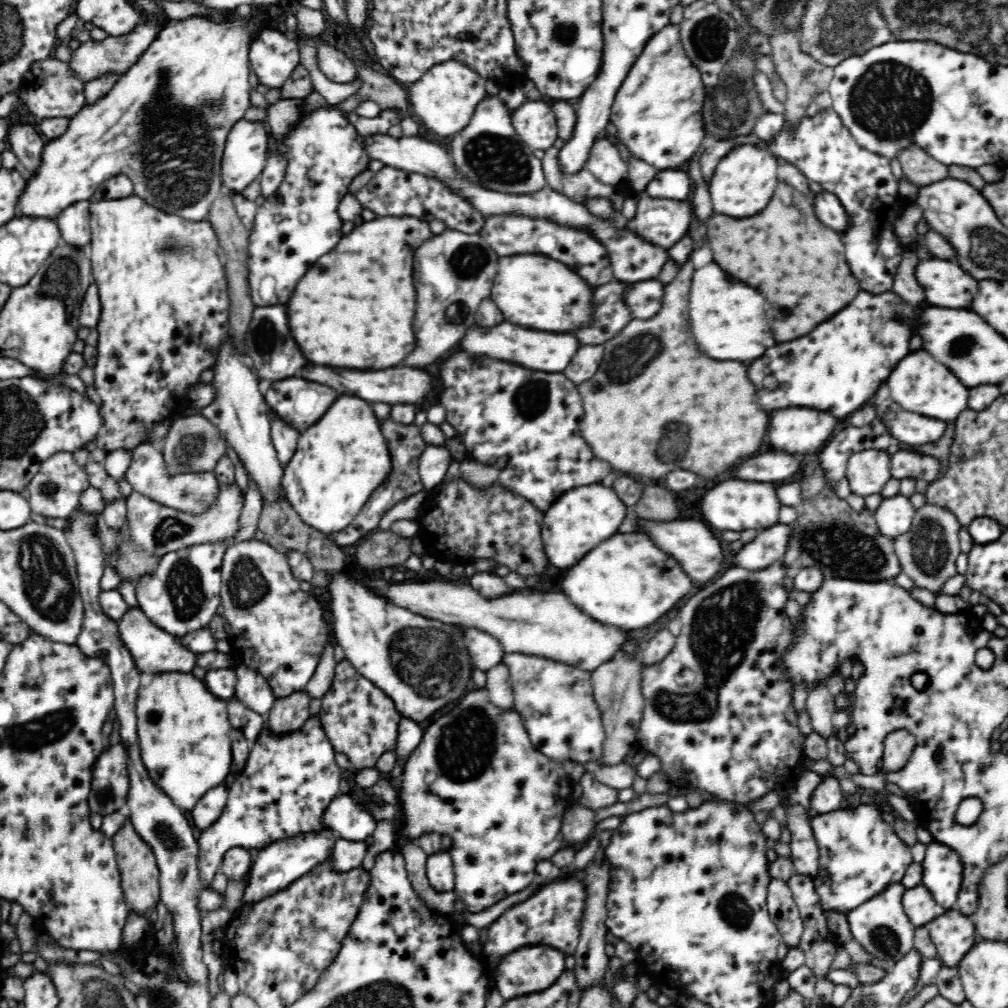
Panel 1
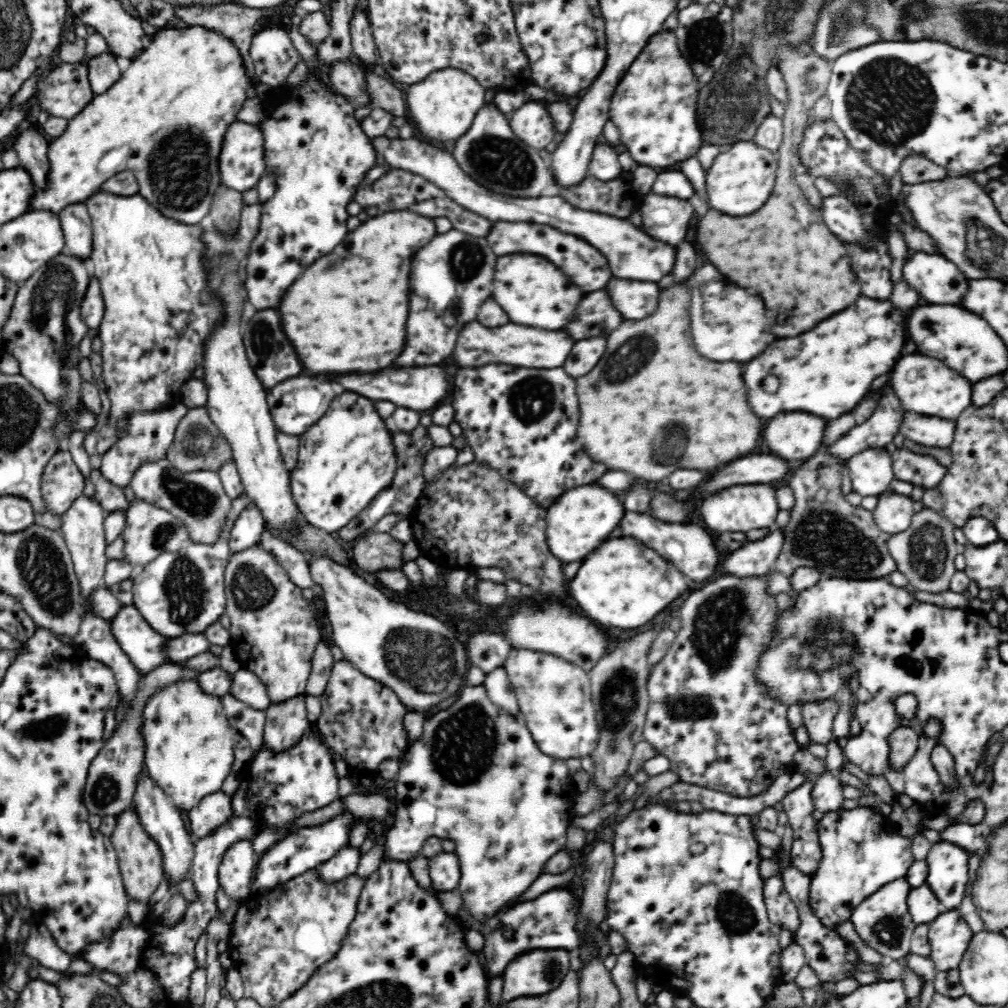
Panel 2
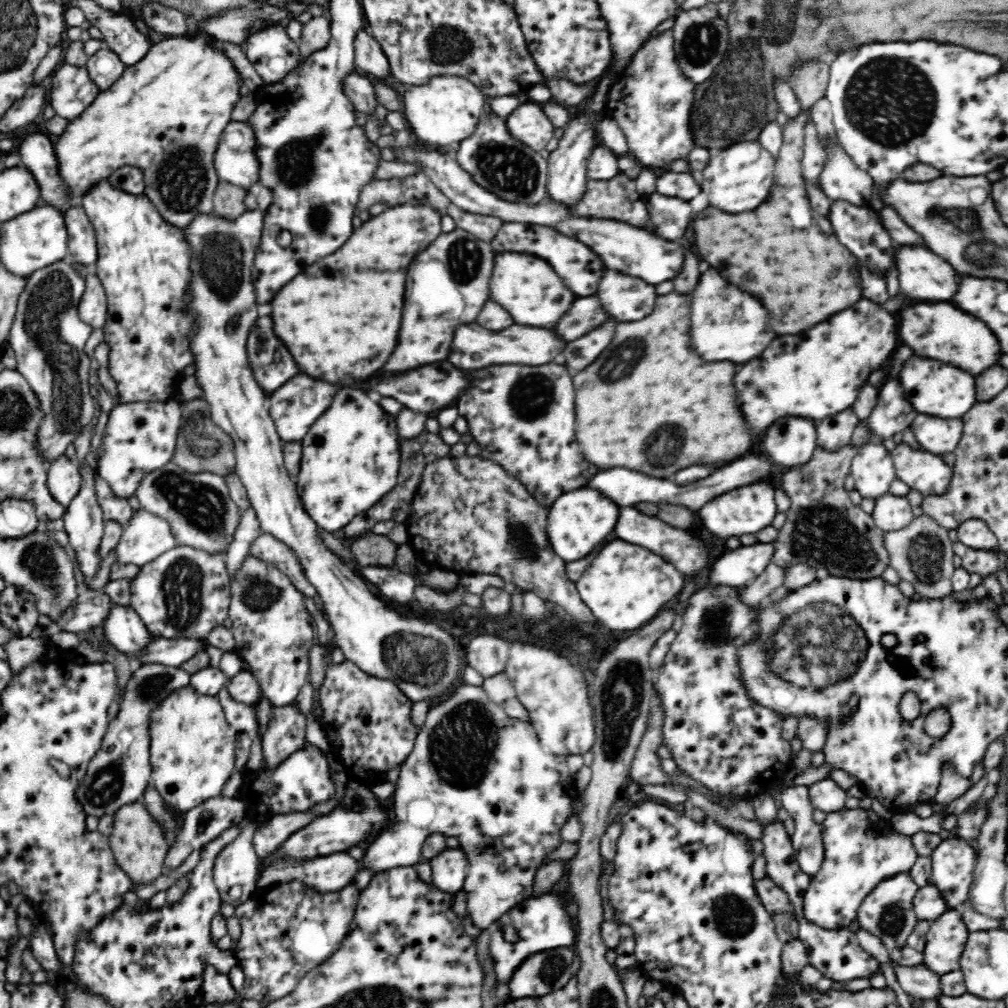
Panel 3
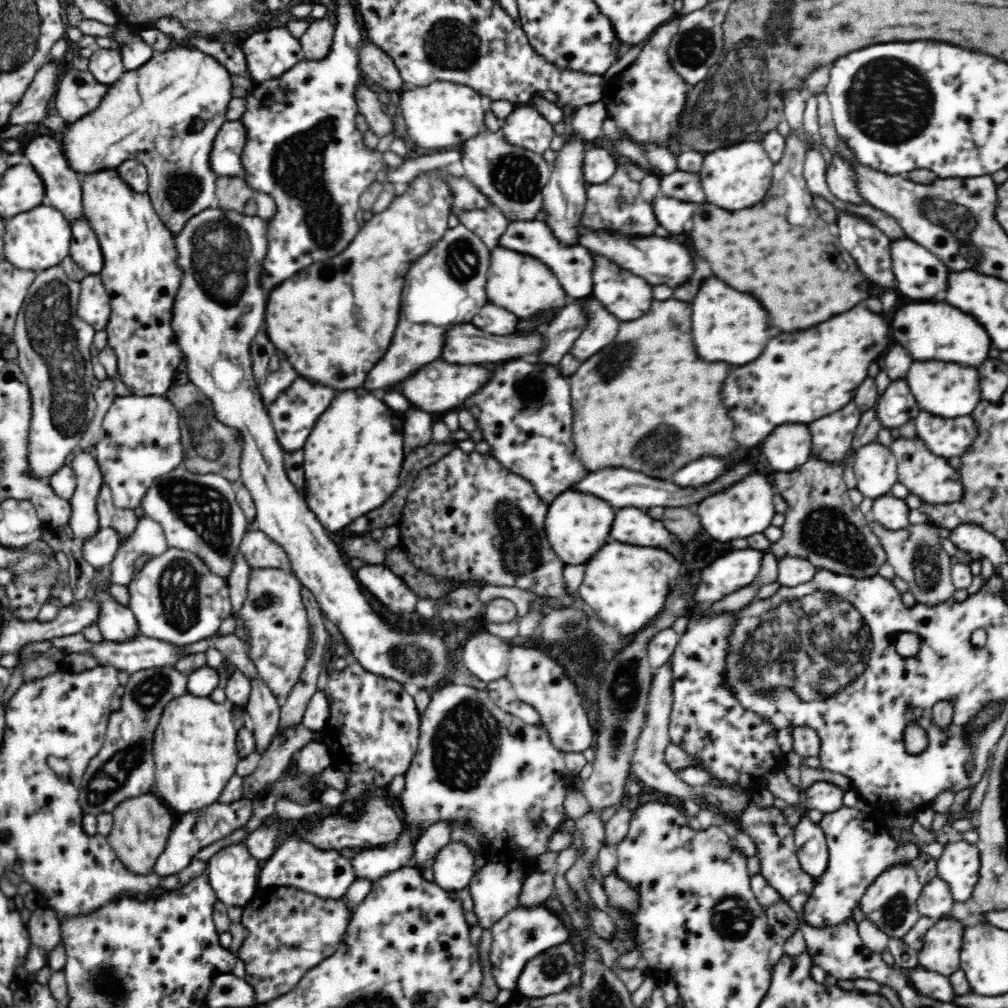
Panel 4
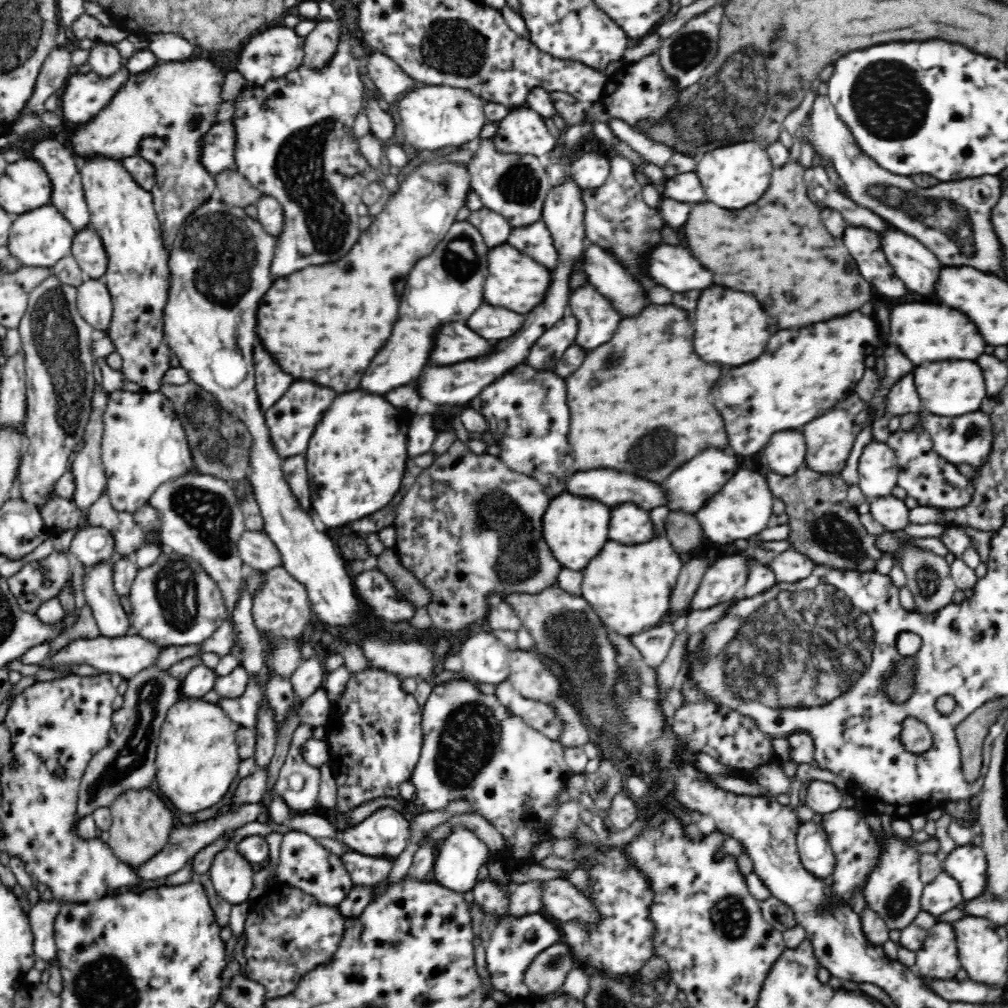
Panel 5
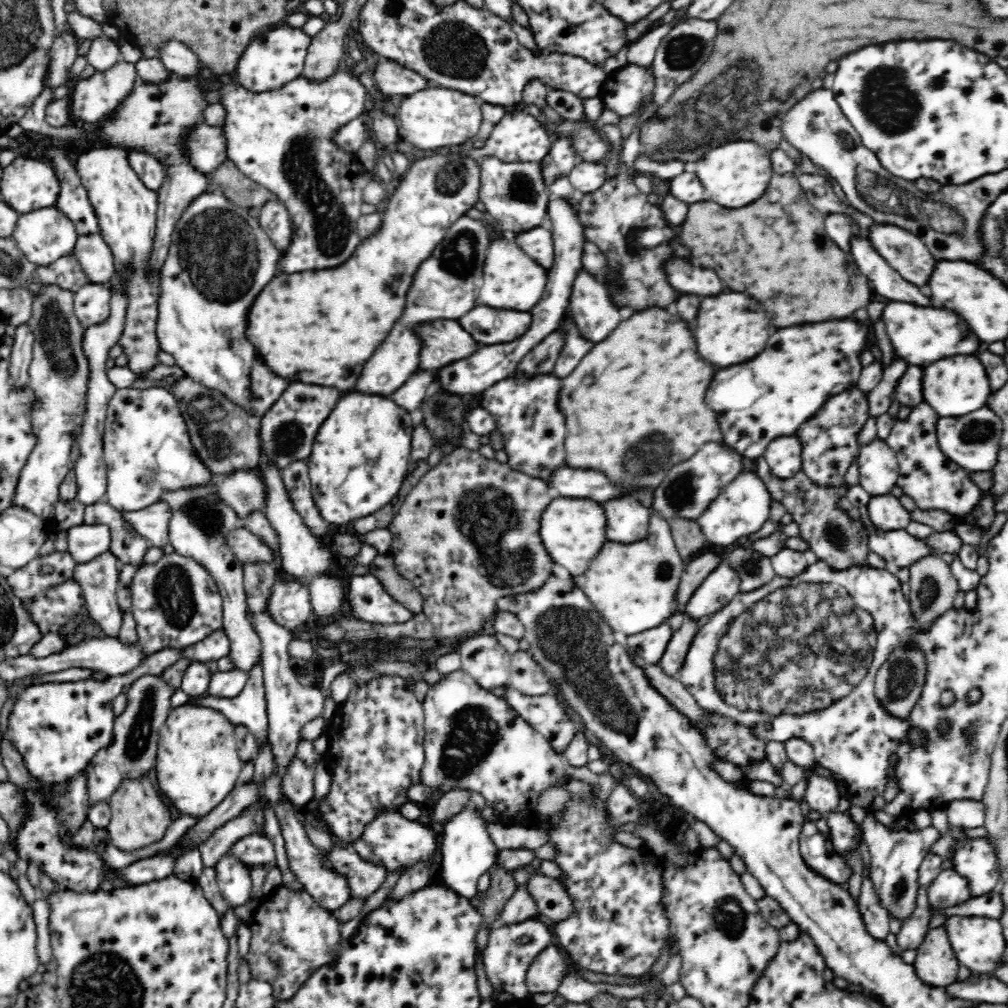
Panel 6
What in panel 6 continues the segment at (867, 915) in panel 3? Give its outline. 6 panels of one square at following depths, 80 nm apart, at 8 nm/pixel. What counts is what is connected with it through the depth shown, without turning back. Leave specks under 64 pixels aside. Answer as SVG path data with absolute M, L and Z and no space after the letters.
M866 814L861 825L863 840L869 848L872 857L870 878L874 894L878 897L880 906L887 910L889 918L904 922L916 908L916 898L921 887L919 869L923 858L928 854L928 848L940 838L940 831L930 825L924 830L909 831L890 829L883 825L873 814Z

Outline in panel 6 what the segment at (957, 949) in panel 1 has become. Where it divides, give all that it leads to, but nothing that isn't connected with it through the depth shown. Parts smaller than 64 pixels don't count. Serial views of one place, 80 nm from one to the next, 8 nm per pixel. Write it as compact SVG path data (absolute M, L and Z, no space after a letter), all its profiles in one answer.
M945 925L927 932L913 963L916 974L928 985L948 986L957 981L959 960Z

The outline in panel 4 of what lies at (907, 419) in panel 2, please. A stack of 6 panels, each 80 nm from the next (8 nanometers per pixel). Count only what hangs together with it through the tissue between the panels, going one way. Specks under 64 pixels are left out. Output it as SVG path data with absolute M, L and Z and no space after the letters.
M920 411L915 421L917 437L934 454L946 458L964 454L976 438L976 425L970 415L944 418Z

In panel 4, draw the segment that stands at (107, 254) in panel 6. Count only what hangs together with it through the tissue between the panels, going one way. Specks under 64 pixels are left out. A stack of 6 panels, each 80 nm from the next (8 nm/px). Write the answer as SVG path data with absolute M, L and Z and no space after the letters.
M83 215L70 220L70 229L72 234L69 256L88 275L98 275L98 272L102 270L102 250L88 219Z

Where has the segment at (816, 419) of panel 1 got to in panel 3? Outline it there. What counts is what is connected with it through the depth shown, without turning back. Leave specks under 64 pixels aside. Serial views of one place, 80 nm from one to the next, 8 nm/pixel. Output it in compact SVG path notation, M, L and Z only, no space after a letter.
M794 416L786 420L774 422L764 436L764 450L770 456L770 461L778 466L798 466L805 462L810 462L817 446L817 420Z

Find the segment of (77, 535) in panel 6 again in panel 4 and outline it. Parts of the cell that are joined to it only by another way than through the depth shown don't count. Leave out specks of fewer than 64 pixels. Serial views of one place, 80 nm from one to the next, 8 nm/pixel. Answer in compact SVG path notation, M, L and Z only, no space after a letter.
M102 527L95 537L82 545L83 557L94 567L111 564L118 554L121 540L115 528Z

